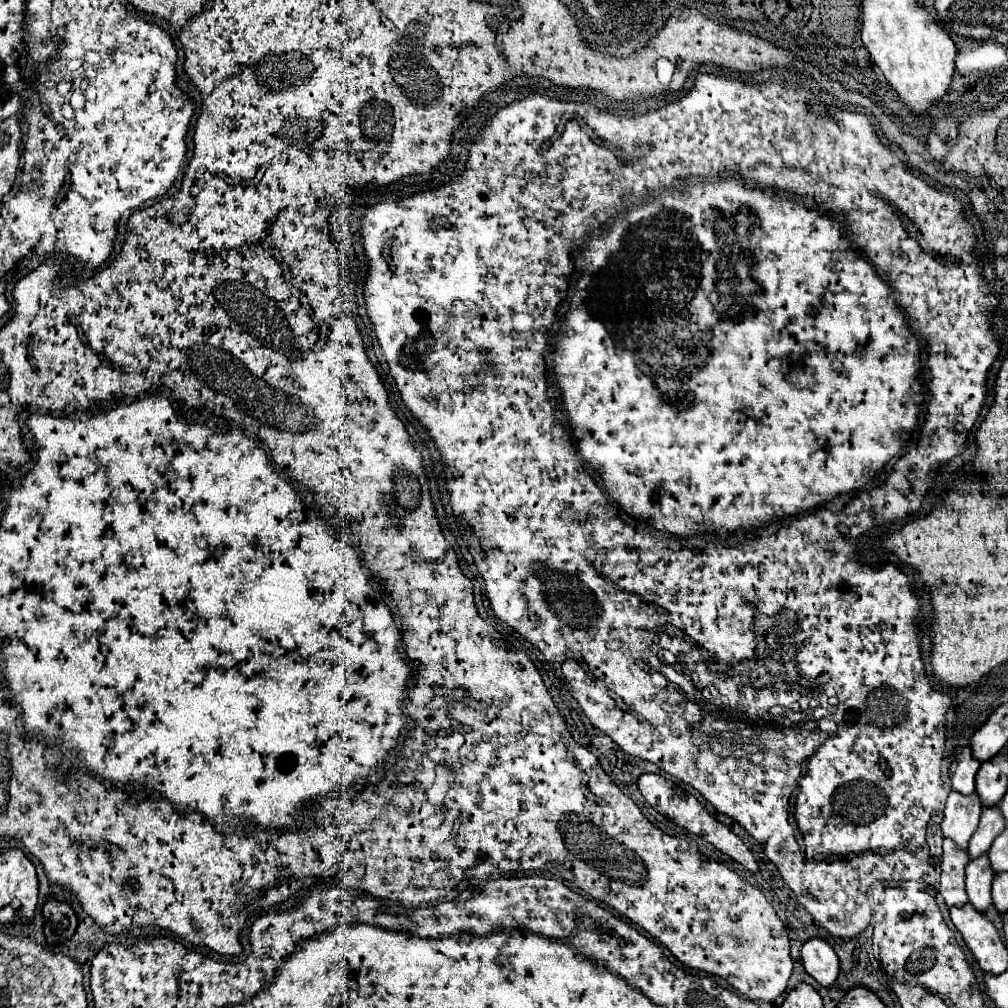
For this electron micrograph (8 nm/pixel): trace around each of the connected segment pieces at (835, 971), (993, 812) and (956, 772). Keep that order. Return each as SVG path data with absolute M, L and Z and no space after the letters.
M809 939L801 949L805 971L823 987L831 987L839 977L839 957L823 939Z
M995 807L995 809L983 809L981 823L979 823L977 831L973 833L973 837L969 841L969 847L967 847L969 857L977 859L983 853L987 853L989 847L991 847L991 843L999 837L999 833L1003 833L1005 827L1007 825L1003 821L1003 815L999 813L999 807Z
M963 749L957 759L951 763L951 783L953 783L953 791L963 793L963 795L971 795L975 791L975 775L979 771L981 763L973 759L971 749Z

